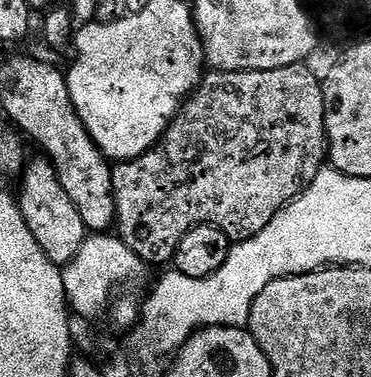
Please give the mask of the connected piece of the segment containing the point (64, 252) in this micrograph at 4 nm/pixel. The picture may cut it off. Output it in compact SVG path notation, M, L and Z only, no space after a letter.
M31 159L20 173L21 180L22 189L16 192L16 199L24 222L28 222L28 230L32 230L32 238L36 238L40 250L44 250L52 263L65 266L76 258L88 237L88 229L84 226L84 218L80 218L80 210L72 206L72 198L68 198L64 186L60 186L60 178L49 160Z

